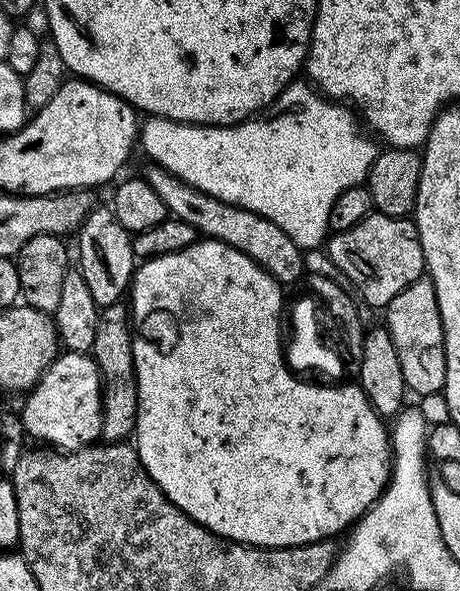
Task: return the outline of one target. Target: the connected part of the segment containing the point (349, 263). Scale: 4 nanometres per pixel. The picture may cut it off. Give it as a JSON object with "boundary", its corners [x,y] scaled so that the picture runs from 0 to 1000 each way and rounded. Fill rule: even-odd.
{"boundary":[[[824,360],[798,364],[787,374],[778,374],[778,381],[728,393],[711,406],[709,426],[713,438],[733,450],[735,459],[767,479],[772,497],[811,523],[841,521],[843,513],[857,509],[857,503],[865,503],[874,489],[883,489],[883,482],[915,472],[926,459],[909,387],[902,376],[887,367],[867,371]]]}

